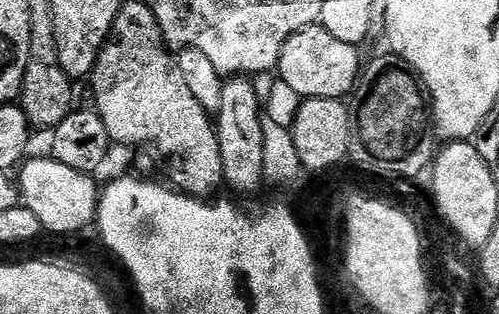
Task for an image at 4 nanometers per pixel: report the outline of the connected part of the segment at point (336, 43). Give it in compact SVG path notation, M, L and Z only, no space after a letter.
M322 25L306 27L293 33L293 37L285 41L285 49L281 49L277 75L302 100L313 97L346 100L354 92L361 74L359 50L356 44L345 41L341 35L329 33L329 29Z

